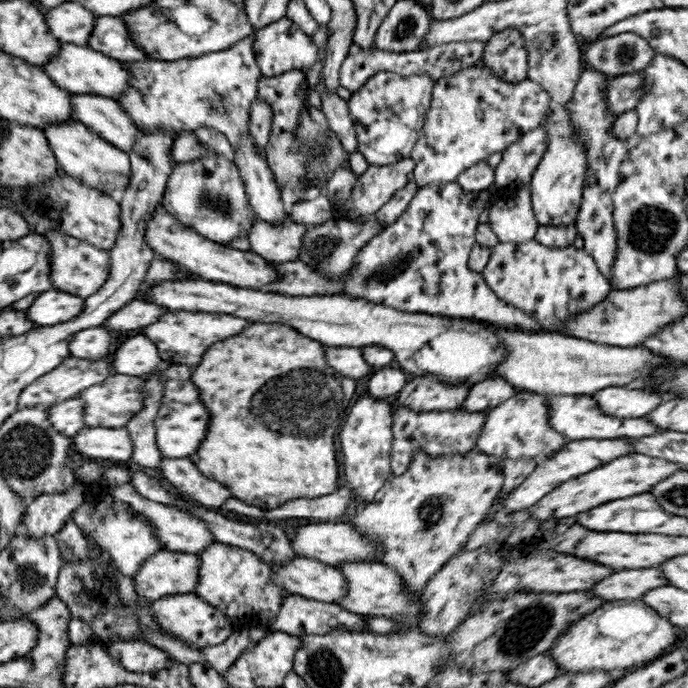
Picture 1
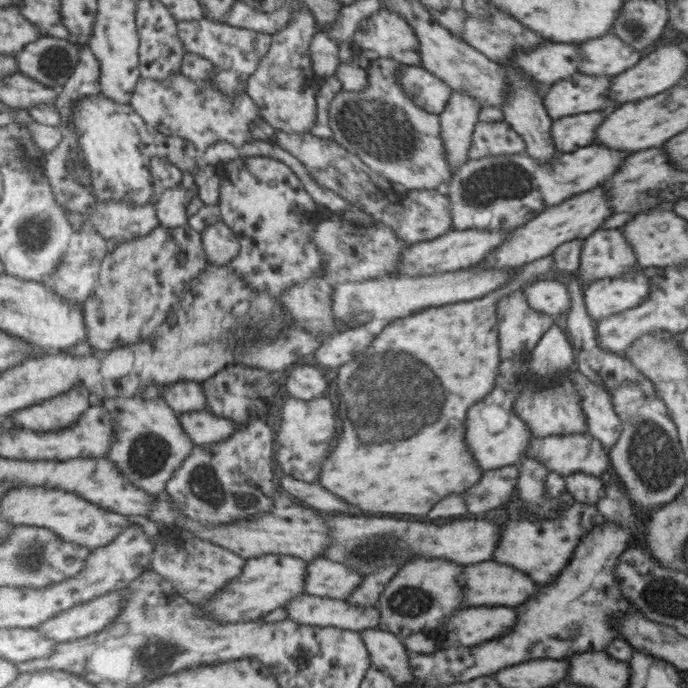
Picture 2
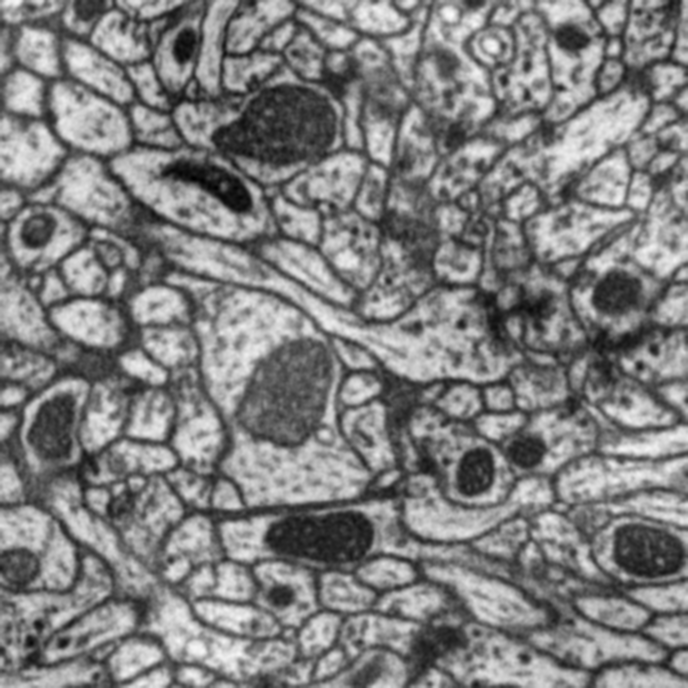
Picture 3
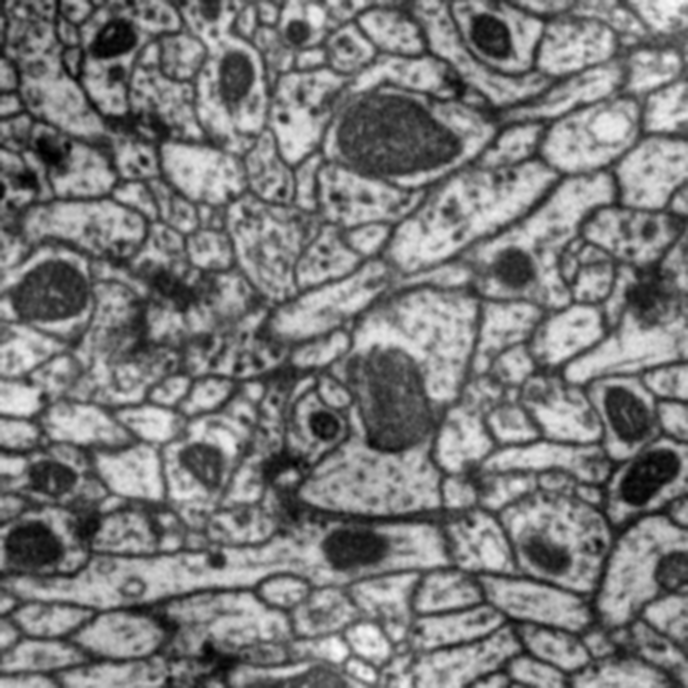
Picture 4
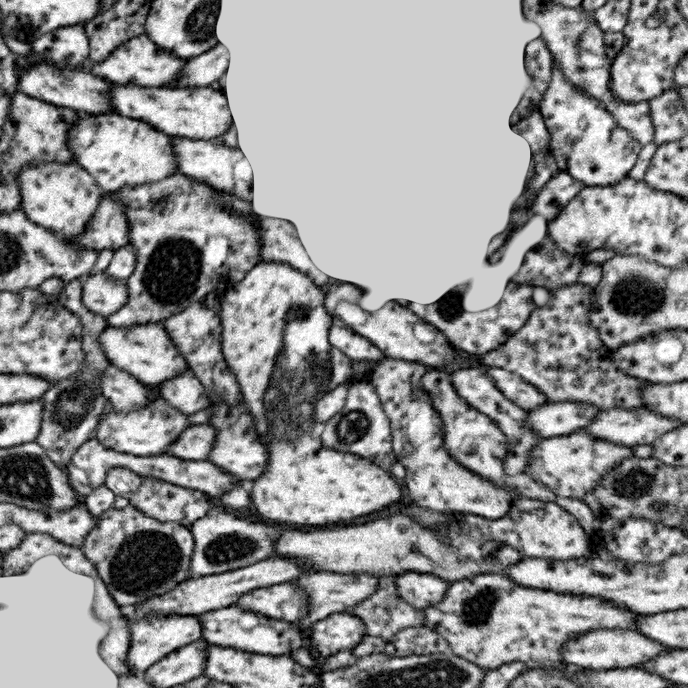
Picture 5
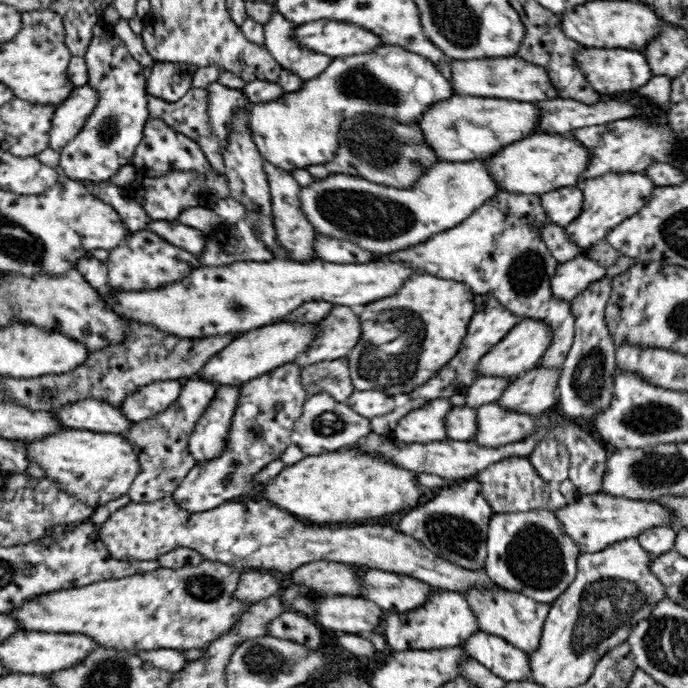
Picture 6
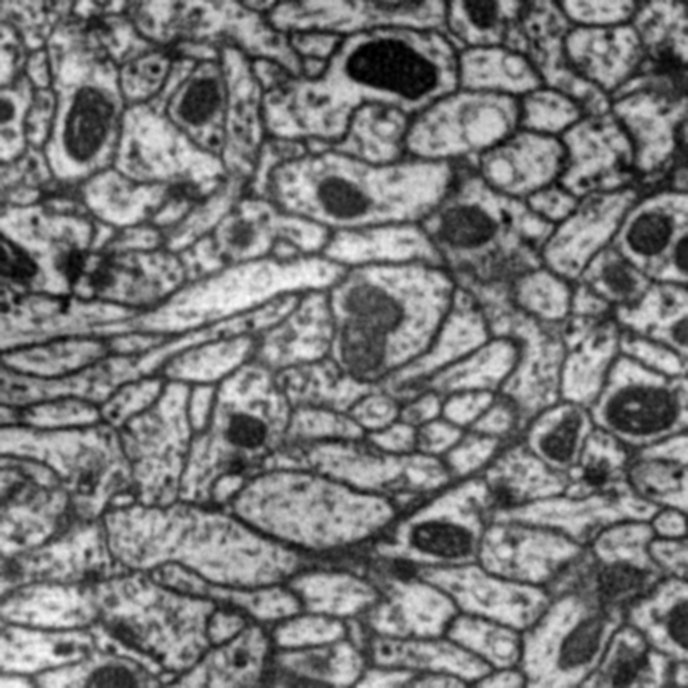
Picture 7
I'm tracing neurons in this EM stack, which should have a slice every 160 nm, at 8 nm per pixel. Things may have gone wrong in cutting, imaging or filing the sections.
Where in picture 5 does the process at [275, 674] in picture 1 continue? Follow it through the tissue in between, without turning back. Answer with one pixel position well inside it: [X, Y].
[338, 632]

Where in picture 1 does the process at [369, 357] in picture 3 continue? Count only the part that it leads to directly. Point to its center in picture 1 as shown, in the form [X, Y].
[348, 361]

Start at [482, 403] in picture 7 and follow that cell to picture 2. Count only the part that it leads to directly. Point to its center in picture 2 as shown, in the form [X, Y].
[521, 328]

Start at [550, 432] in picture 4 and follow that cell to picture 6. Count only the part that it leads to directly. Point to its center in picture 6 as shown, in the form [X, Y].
[494, 426]

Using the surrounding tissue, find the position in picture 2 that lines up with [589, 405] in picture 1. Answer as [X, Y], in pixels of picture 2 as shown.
[106, 417]

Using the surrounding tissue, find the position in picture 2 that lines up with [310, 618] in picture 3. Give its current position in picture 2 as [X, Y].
[381, 630]

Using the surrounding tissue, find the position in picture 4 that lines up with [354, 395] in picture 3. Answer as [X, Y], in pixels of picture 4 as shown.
[330, 395]

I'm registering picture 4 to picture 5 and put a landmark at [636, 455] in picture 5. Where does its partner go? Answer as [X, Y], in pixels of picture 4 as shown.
[40, 448]

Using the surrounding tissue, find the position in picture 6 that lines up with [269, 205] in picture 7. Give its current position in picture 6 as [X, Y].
[279, 220]

